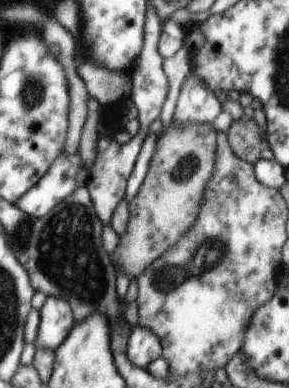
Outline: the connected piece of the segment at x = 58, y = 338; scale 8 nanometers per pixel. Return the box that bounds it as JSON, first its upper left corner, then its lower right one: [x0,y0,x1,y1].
[36,296,76,351]

